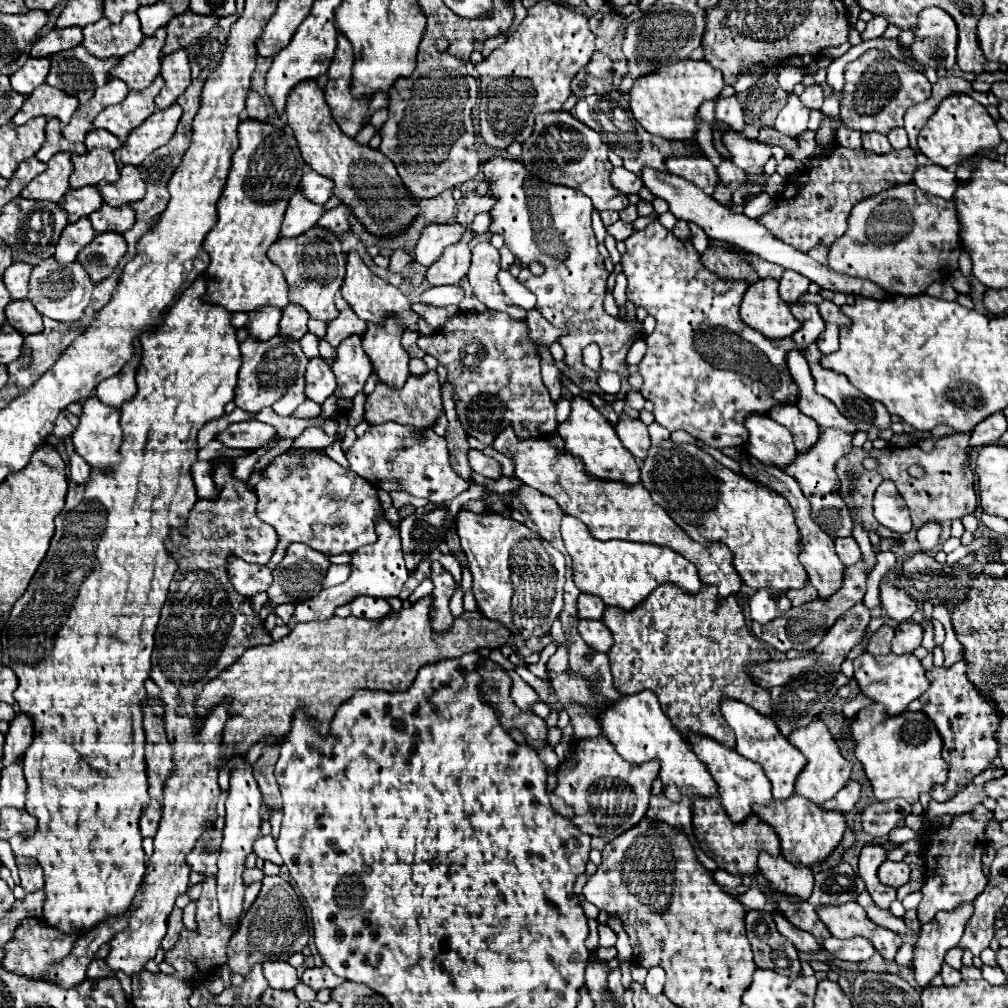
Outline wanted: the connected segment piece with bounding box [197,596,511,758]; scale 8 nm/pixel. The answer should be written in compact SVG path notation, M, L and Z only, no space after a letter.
M425 596L411 608L391 612L379 620L333 616L323 622L297 624L283 640L249 648L233 666L213 678L197 698L197 712L205 716L213 704L231 696L229 720L223 730L223 754L229 758L233 752L247 752L251 744L265 736L281 740L289 732L291 716L297 708L305 708L309 716L317 718L317 730L325 734L335 710L359 688L399 692L409 688L417 670L425 664L457 658L479 648L495 650L511 638L509 628L485 618L479 610L453 618L447 632L435 632L429 616L431 602L433 598Z

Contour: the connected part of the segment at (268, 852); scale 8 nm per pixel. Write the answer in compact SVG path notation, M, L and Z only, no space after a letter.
M269 834L269 836L259 836L257 838L257 844L253 846L253 852L259 856L259 858L263 858L263 860L269 860L269 862L273 862L273 864L283 864L283 858L281 858L281 854L277 852L277 842L275 842L275 838Z

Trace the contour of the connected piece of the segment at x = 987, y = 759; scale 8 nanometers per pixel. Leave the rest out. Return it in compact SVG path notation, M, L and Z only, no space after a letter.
M959 660L951 668L933 666L931 670L927 670L927 680L931 682L931 686L919 696L923 714L935 724L943 740L943 758L949 764L947 782L931 790L931 798L937 802L949 800L949 796L965 788L969 780L979 776L999 756L999 740L995 738L995 734L1001 726L1001 712L997 704L985 698L967 678L967 666L967 660Z

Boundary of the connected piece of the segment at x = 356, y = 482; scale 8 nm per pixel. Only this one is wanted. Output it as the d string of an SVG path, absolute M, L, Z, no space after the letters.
M295 450L287 452L287 458L275 458L263 480L255 486L257 490L257 514L263 522L271 524L277 532L277 548L265 566L247 563L231 556L227 562L229 580L235 590L243 596L255 596L269 588L273 568L285 556L285 548L291 542L305 542L313 548L319 548L325 554L343 554L355 552L363 544L373 544L375 534L375 516L381 512L381 502L377 490L361 476L351 470L345 470L327 456L321 456L315 450Z

